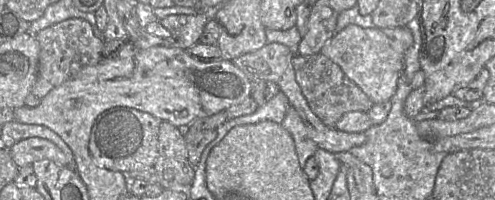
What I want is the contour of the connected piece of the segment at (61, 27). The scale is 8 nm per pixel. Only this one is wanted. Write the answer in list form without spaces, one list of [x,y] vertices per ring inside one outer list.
[[[69,18],[53,24],[36,34],[40,45],[38,76],[35,85],[25,99],[25,106],[36,107],[54,88],[75,78],[85,66],[96,65],[103,58],[104,38],[94,35],[90,23],[81,18]]]

